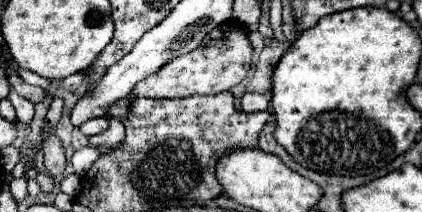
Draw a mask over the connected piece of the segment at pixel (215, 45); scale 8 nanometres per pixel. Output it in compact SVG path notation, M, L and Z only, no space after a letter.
M238 32L235 40L217 40L207 34L201 40L201 48L195 48L195 52L179 56L175 60L169 60L163 68L159 68L153 76L147 76L141 80L127 98L117 100L107 108L107 116L115 118L119 122L127 120L129 106L137 96L153 96L153 98L187 98L193 94L219 94L223 90L231 90L239 82L245 80L249 68L251 68L251 58L253 58L253 46L249 40L249 32Z

